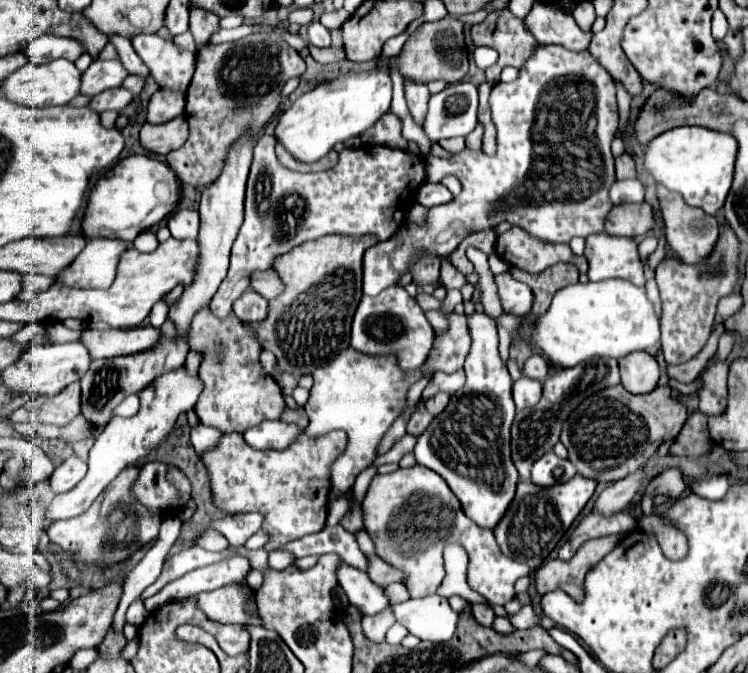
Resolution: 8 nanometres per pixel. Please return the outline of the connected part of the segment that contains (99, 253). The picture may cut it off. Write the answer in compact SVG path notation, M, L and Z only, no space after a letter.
M89 240L85 250L73 260L73 266L61 270L55 282L77 288L107 288L115 278L121 252L127 248L129 244L121 240Z

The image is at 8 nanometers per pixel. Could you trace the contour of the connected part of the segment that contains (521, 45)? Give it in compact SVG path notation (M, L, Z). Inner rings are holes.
M509 8L489 12L481 24L471 26L471 40L475 46L493 46L499 52L497 64L485 70L486 81L492 85L500 81L503 66L521 68L527 62L529 54L533 54L533 50L539 46L539 42L533 38L533 34L529 34L529 30L525 30L525 20L513 16L509 12Z

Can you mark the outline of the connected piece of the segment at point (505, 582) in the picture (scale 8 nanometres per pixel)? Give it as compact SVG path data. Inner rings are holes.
M415 464L411 468L399 468L391 474L375 474L361 502L361 510L363 526L375 544L375 554L405 574L403 584L407 586L411 598L435 594L445 578L443 548L447 544L461 544L465 548L469 556L467 582L493 604L503 606L509 602L515 596L515 580L531 574L529 566L513 562L509 556L501 554L493 532L479 528L473 520L469 520L447 482L425 466ZM413 494L423 494L423 498L429 498L441 506L413 506Z

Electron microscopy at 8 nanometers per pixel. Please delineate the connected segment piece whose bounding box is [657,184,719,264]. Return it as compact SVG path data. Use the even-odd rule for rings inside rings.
M657 184L657 198L661 204L661 214L667 226L667 242L673 248L673 252L683 260L683 262L699 262L701 258L705 258L707 254L711 254L717 236L719 236L719 224L717 218L711 214L705 214L701 208L693 208L689 204L685 204L685 200L681 200L681 196L677 192L665 190L665 186Z

